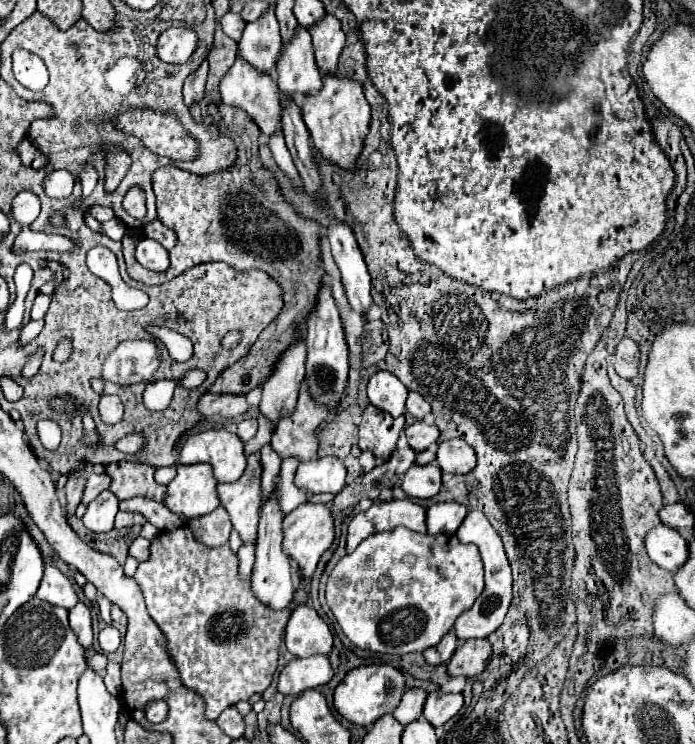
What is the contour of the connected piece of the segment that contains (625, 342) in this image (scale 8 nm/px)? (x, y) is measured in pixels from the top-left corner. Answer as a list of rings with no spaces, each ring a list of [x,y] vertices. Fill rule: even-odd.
[[[622,338],[616,346],[614,354],[614,366],[618,376],[632,380],[638,374],[638,344],[630,338]]]

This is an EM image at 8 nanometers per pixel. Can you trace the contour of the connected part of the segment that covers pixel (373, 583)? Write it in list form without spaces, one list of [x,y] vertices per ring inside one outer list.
[[[398,526],[394,532],[372,534],[362,540],[354,552],[346,554],[336,564],[326,584],[326,602],[342,632],[358,648],[380,654],[408,654],[436,646],[454,626],[456,618],[474,604],[482,590],[484,568],[474,544],[462,544],[454,534],[418,534]]]

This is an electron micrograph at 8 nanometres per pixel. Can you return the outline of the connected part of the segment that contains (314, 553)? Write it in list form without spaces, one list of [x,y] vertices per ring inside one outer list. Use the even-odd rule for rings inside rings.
[[[300,504],[296,510],[292,510],[284,522],[282,522],[282,532],[284,532],[284,540],[282,540],[282,550],[286,552],[286,556],[296,562],[298,572],[302,578],[312,578],[316,564],[320,560],[320,556],[332,546],[334,542],[334,520],[332,514],[328,510],[326,504]]]

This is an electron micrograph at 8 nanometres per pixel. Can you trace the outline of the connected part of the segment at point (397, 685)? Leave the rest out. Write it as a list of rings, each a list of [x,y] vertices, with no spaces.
[[[372,664],[372,666],[358,666],[350,670],[344,680],[334,690],[334,708],[338,714],[342,714],[346,720],[368,726],[374,724],[380,716],[392,714],[392,710],[398,706],[404,690],[404,676],[400,670],[396,670],[390,664]]]

